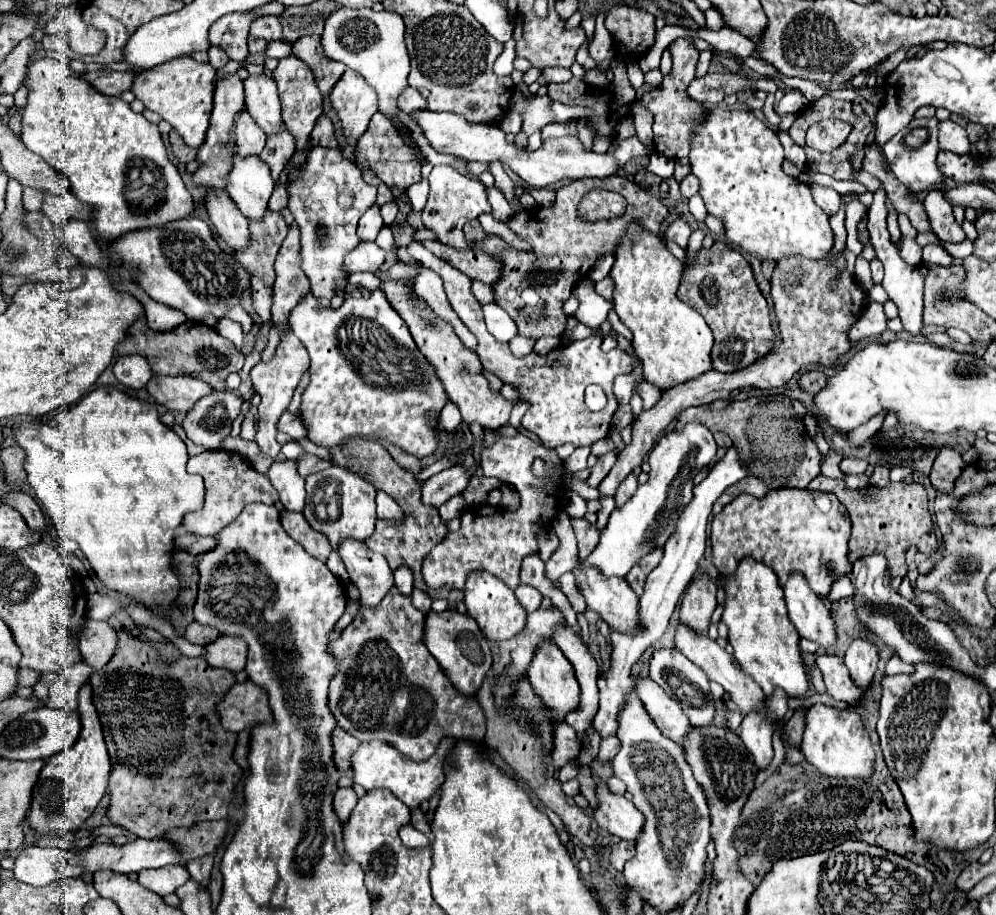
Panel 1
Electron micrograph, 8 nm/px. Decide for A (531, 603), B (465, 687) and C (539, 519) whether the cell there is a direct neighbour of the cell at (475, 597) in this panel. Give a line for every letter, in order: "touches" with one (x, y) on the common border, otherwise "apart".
A: touches (519, 602)
B: touches (479, 627)
C: touches (489, 573)

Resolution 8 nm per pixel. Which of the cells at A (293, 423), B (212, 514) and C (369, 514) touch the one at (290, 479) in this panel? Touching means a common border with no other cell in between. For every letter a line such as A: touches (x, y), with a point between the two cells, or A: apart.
A: apart
B: touches (272, 485)
C: touches (305, 496)

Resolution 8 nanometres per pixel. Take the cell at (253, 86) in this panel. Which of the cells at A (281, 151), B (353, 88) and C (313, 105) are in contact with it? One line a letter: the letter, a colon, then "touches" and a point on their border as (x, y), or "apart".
A: touches (276, 133)
B: apart
C: touches (279, 100)

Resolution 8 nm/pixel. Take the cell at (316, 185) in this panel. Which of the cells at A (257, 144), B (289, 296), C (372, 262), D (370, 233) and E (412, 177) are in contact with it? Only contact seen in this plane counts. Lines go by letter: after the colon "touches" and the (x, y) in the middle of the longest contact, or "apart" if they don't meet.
A: apart
B: touches (300, 257)
C: touches (346, 256)
D: touches (359, 220)
E: touches (357, 166)

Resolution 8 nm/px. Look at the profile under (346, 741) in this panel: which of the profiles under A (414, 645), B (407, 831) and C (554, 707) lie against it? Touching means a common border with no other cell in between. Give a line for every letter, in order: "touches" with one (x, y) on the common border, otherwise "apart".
A: touches (349, 733)
B: apart
C: apart

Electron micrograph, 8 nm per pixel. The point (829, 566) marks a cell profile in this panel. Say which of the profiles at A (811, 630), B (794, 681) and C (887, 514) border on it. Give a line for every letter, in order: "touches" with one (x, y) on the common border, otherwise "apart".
A: touches (807, 583)
B: touches (755, 561)
C: touches (847, 513)

